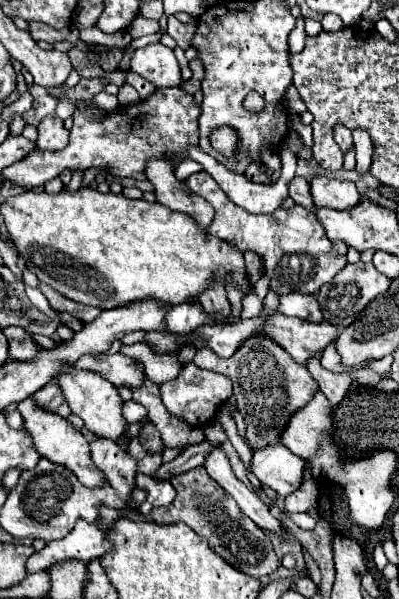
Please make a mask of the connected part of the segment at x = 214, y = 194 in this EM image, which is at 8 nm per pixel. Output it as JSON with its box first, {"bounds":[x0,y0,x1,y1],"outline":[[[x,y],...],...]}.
{"bounds":[186,170,348,296],"outline":[[[204,170],[186,178],[186,186],[214,206],[216,214],[210,224],[210,234],[216,234],[218,238],[234,244],[242,252],[254,250],[258,256],[262,256],[266,274],[272,278],[270,290],[276,290],[280,296],[288,294],[290,290],[314,294],[320,290],[320,286],[328,284],[332,276],[336,276],[336,272],[348,262],[348,246],[344,242],[328,240],[324,228],[320,226],[320,222],[316,222],[316,216],[298,204],[294,204],[290,210],[278,208],[272,214],[248,214],[246,210],[240,210],[240,206],[230,202],[220,186],[216,186],[214,178],[210,174],[204,174]]]}

